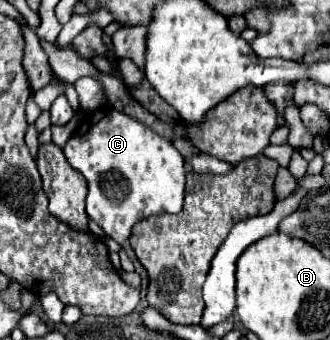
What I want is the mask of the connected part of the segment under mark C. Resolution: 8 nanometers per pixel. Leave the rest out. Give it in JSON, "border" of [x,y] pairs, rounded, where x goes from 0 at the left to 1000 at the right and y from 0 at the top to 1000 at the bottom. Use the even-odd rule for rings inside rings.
{"border":[[[330,315],[330,326],[300,326],[288,344],[294,350],[270,350],[264,391],[227,391],[221,409],[203,415],[191,444],[215,491],[233,497],[264,532],[270,574],[261,579],[258,615],[270,644],[282,644],[342,709],[373,721],[415,650],[458,632],[548,621],[561,568],[561,468],[512,409],[488,403],[415,350],[348,326],[342,315]]]}

